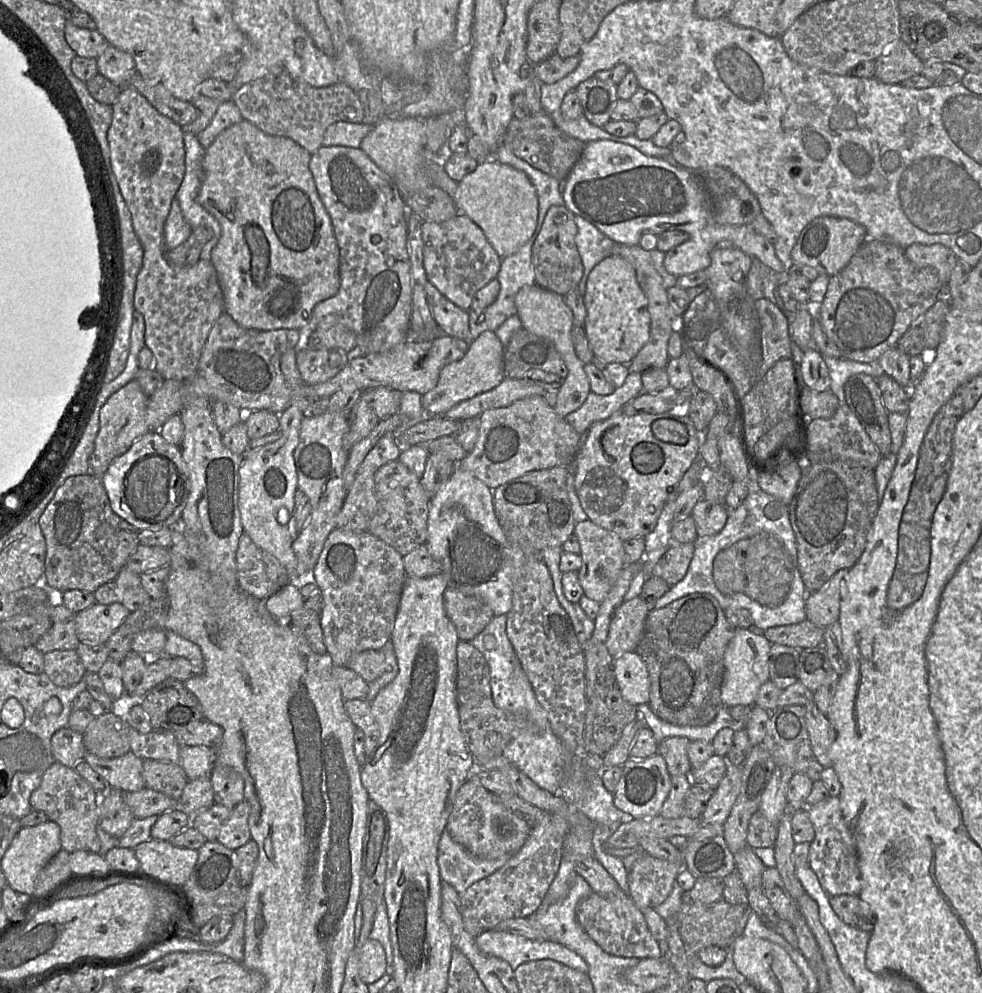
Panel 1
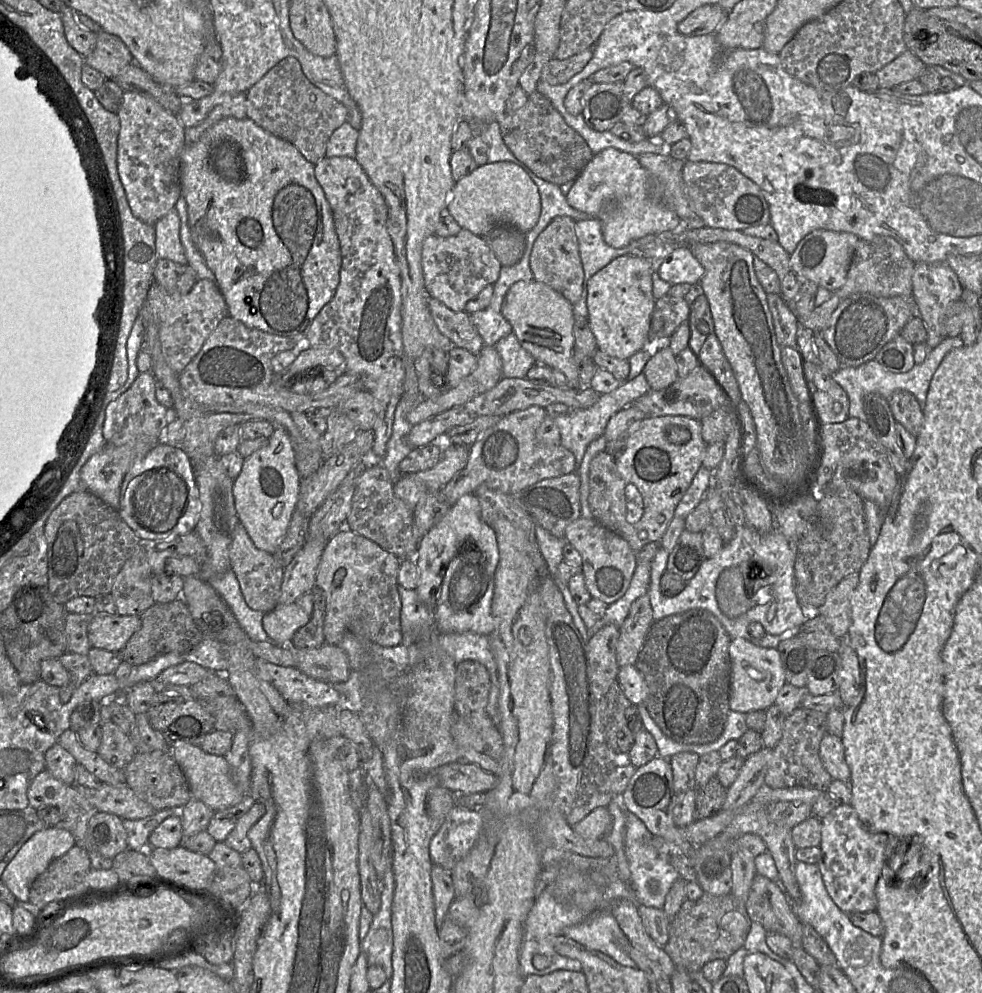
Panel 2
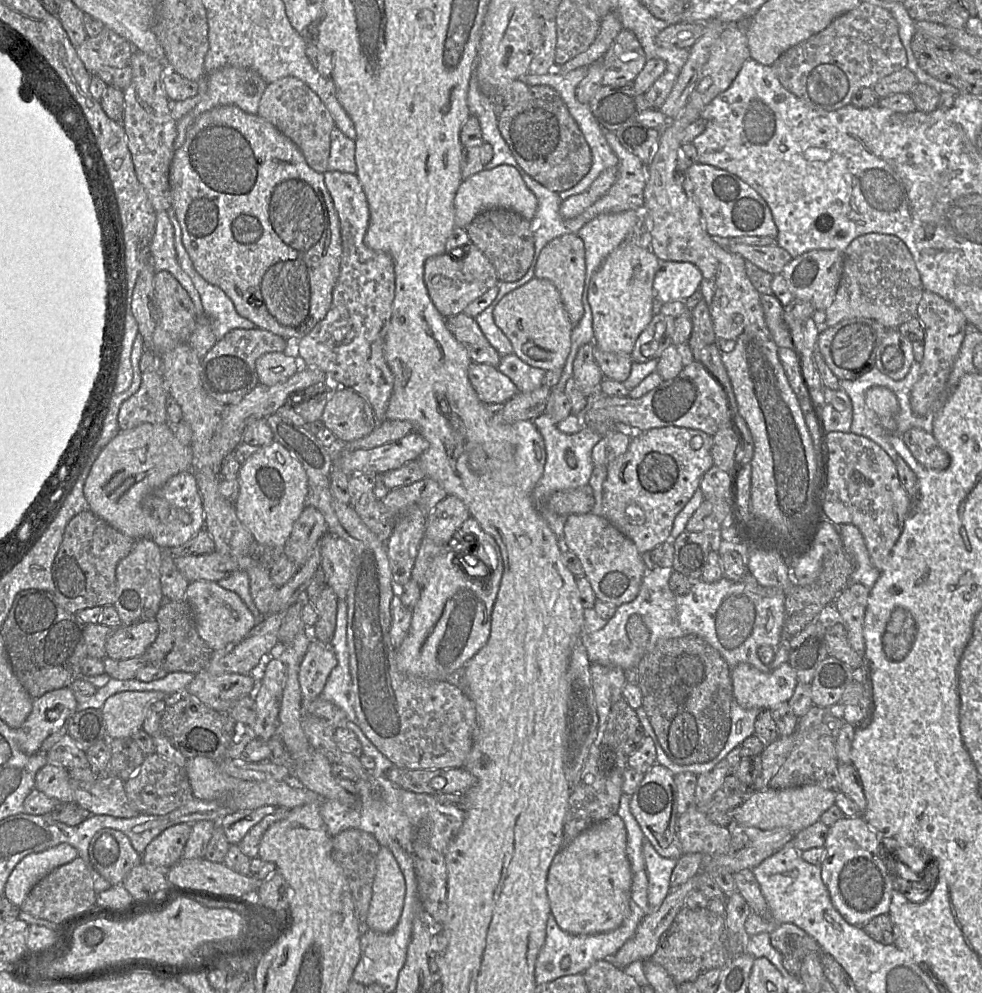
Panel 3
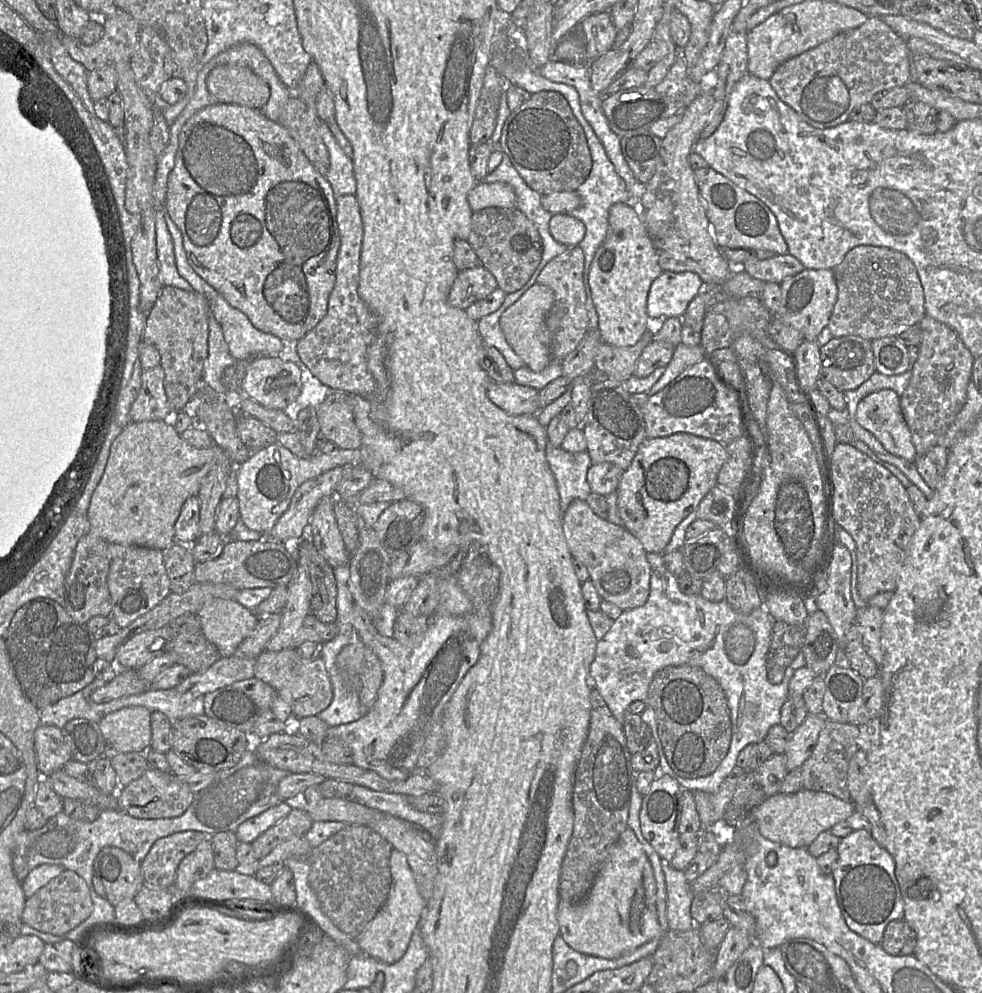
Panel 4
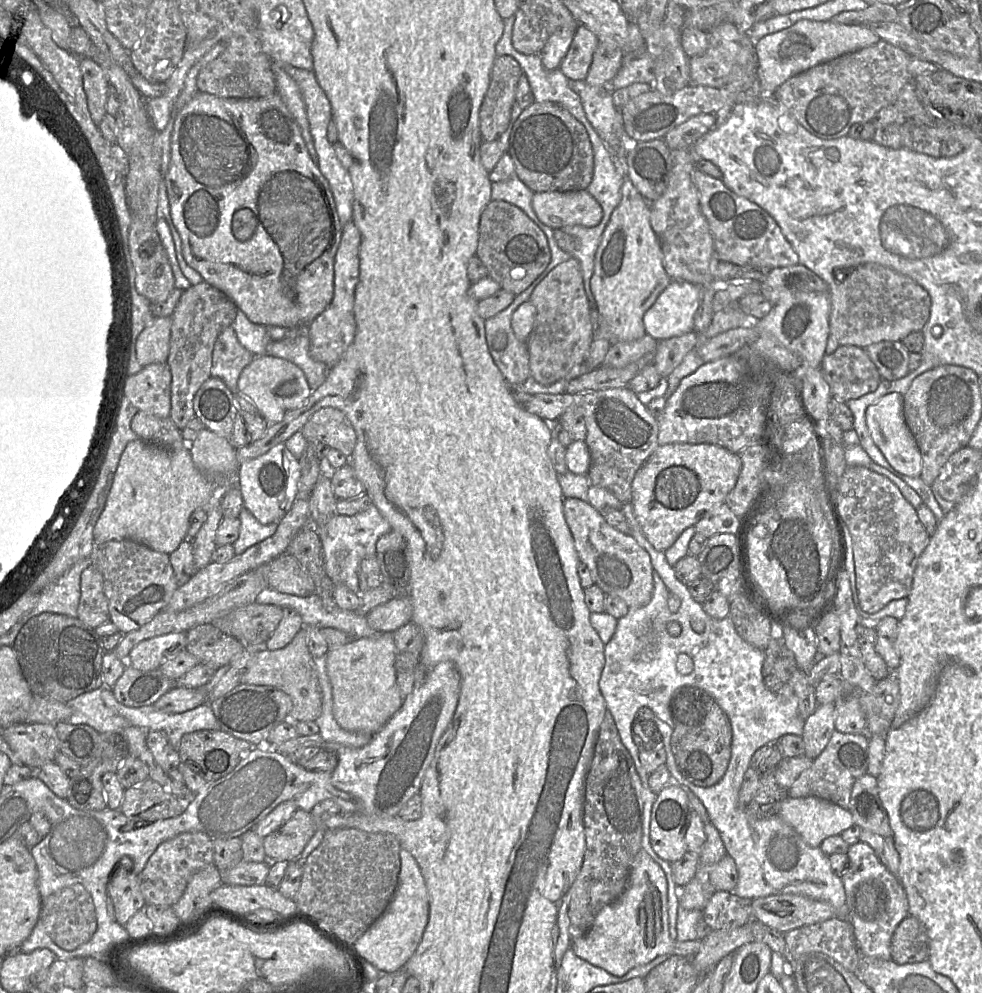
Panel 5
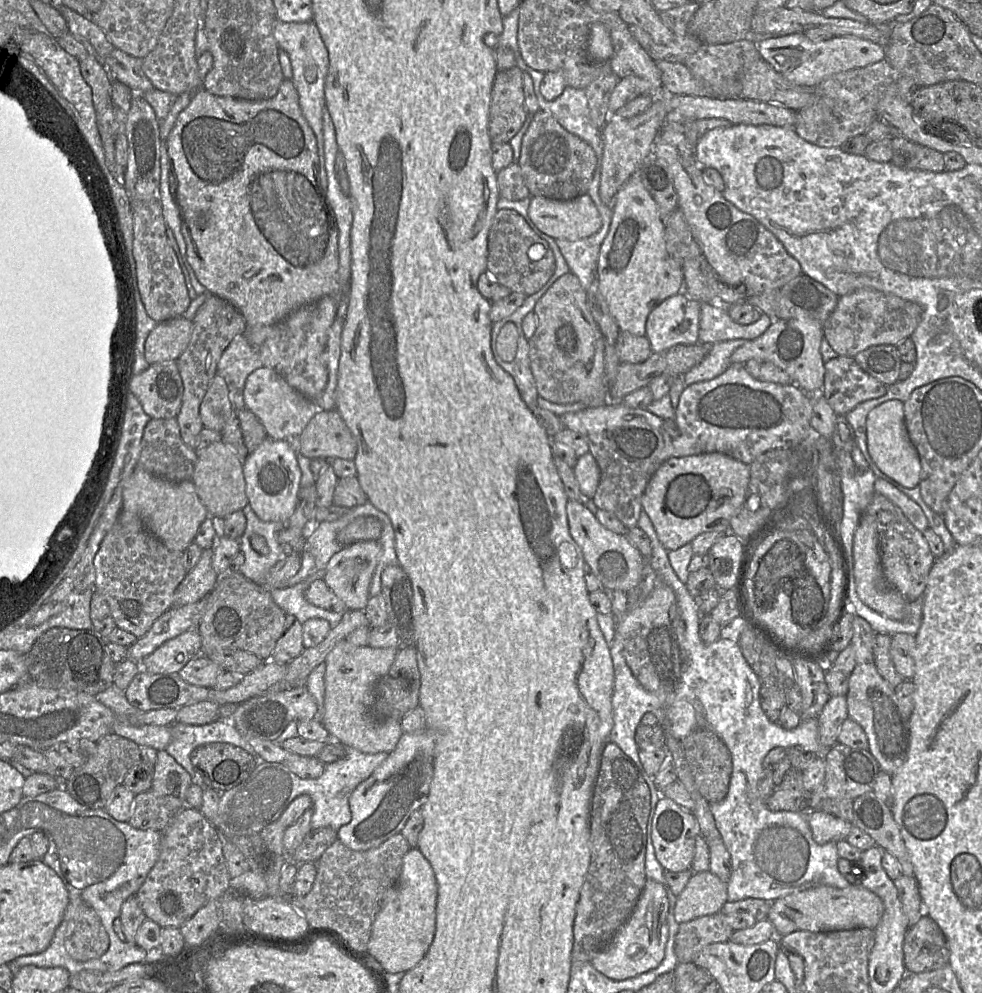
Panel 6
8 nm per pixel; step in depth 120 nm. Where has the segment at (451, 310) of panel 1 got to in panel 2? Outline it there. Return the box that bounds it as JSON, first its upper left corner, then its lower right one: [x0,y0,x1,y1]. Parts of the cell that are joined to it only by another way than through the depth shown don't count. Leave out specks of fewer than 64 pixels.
[429,297,485,355]

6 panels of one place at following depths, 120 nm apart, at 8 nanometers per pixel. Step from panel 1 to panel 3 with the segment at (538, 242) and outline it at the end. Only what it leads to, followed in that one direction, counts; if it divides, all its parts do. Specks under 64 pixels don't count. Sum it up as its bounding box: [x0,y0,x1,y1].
[534,234,585,327]

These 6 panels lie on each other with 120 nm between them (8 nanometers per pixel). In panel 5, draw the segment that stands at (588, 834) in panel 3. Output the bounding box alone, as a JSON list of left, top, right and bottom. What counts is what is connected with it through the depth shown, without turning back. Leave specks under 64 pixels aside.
[571,848,700,976]

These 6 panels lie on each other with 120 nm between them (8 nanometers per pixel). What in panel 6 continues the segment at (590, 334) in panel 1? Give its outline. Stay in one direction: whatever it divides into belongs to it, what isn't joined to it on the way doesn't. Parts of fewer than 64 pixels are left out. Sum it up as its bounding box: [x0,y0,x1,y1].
[597,172,684,336]

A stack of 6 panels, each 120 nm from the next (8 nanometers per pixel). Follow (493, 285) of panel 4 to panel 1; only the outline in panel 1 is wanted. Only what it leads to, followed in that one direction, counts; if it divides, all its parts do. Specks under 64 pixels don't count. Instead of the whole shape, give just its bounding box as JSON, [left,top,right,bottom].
[421,212,501,310]

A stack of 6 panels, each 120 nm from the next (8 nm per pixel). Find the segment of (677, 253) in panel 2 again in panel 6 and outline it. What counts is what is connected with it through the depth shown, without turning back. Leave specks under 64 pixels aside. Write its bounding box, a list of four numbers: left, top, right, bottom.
[646,293,700,353]

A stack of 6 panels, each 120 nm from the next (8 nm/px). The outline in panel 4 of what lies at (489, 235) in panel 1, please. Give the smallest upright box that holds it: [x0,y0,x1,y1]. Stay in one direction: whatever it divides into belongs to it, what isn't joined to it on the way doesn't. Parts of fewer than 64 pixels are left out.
[468,181,516,212]

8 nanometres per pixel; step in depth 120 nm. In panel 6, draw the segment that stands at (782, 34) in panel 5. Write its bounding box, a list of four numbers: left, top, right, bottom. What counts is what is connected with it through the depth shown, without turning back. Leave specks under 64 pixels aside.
[759,32,885,87]

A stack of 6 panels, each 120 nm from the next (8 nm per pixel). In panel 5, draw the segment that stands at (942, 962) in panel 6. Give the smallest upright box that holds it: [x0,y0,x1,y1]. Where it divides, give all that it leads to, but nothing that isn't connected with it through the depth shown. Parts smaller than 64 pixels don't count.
[891,916,930,965]

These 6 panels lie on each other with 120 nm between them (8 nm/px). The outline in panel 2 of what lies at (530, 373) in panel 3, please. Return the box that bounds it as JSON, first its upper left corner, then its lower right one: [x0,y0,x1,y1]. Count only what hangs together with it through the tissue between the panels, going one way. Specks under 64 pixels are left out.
[495,332,537,378]

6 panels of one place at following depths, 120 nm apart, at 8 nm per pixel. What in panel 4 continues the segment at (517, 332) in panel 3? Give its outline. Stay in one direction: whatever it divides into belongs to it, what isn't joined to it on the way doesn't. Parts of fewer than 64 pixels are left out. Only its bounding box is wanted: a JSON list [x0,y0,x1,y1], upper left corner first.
[500,282,554,372]

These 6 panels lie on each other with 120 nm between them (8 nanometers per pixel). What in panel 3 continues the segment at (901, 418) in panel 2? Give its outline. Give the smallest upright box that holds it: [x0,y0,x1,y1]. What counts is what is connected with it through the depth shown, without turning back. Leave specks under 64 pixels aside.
[902,428,949,471]

